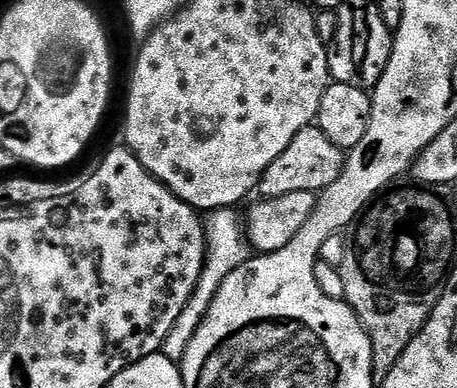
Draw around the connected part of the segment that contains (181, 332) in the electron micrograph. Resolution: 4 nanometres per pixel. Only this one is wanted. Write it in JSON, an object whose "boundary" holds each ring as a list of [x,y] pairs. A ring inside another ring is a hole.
{"boundary":[[[233,210],[218,211],[216,213],[217,220],[208,221],[205,224],[205,265],[201,271],[199,282],[195,286],[195,294],[191,294],[183,314],[179,314],[175,326],[171,326],[171,334],[167,334],[163,349],[167,358],[180,362],[187,350],[187,342],[191,342],[195,330],[199,330],[199,326],[219,290],[219,286],[223,286],[223,278],[227,278],[227,274],[231,274],[231,270],[239,267],[250,255],[251,245],[248,239],[242,235],[243,224],[242,221],[241,224],[237,221],[235,213],[236,211]]]}

